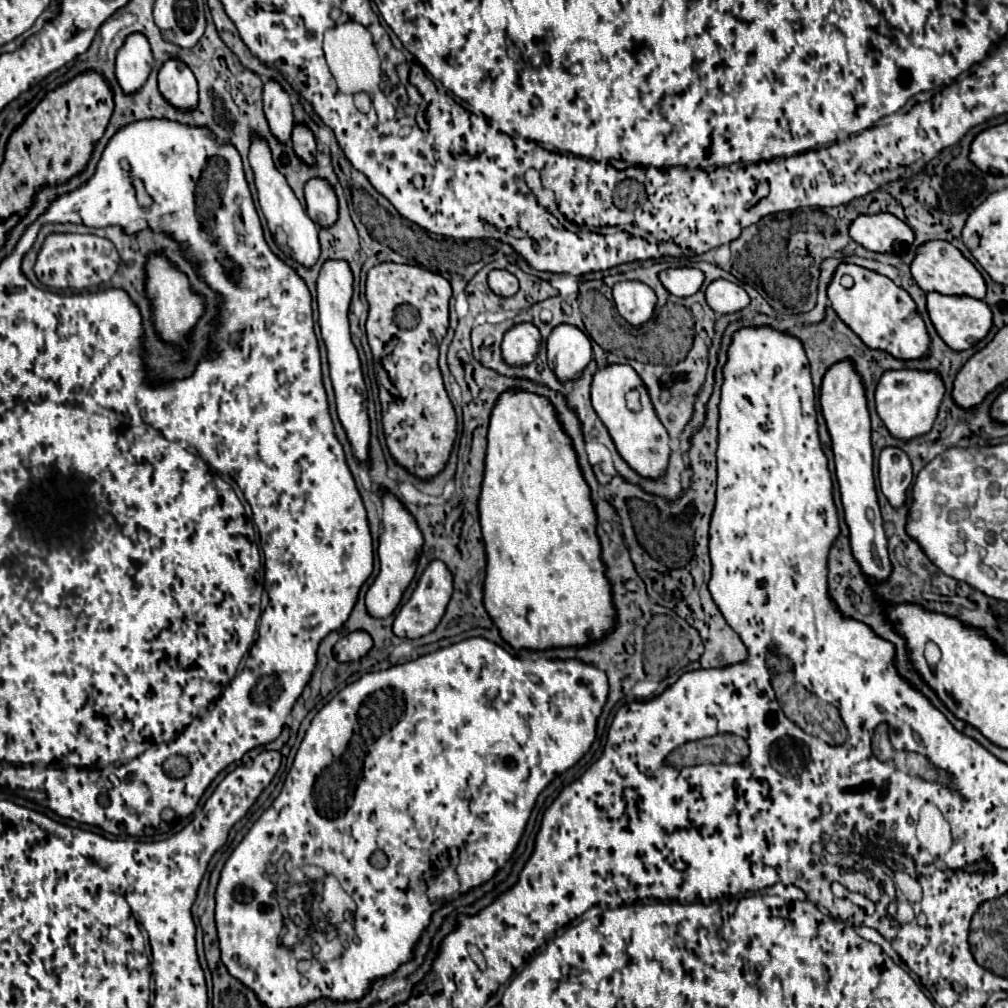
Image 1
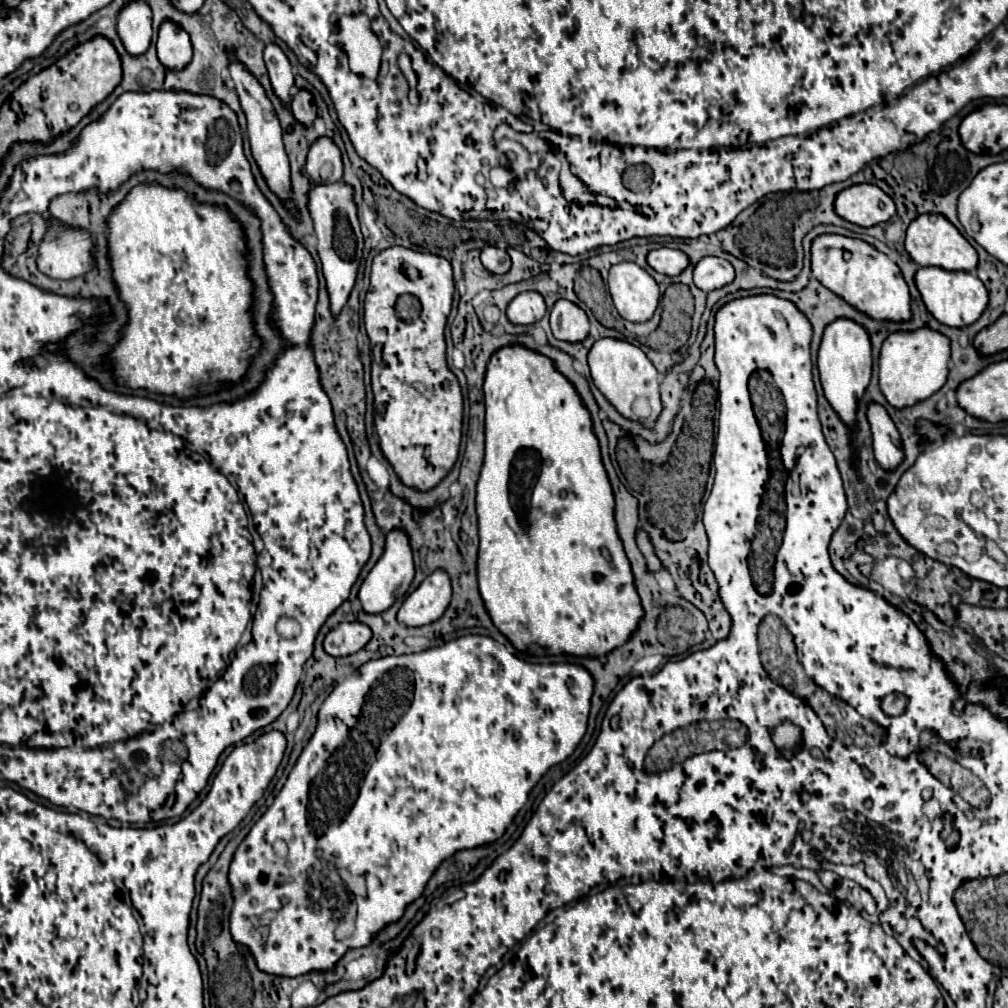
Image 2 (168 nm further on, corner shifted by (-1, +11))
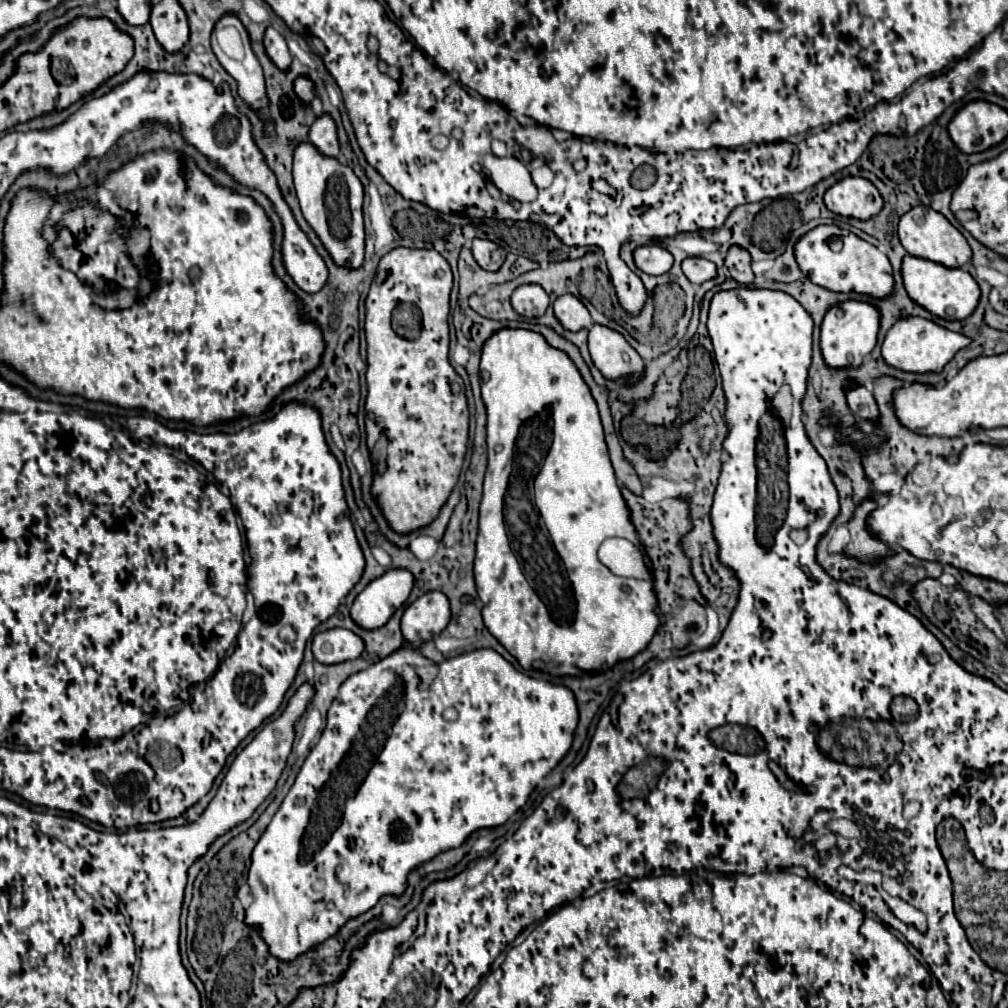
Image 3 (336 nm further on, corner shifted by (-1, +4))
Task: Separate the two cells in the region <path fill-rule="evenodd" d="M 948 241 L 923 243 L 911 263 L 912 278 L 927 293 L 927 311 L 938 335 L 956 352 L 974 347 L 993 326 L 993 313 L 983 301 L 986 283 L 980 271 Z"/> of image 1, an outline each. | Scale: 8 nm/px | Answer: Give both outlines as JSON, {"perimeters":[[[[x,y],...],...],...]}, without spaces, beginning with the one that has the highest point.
{"perimeters":[[[[945,240],[923,243],[911,263],[912,278],[919,290],[926,293],[936,292],[941,295],[984,300],[987,294],[984,277],[973,263],[962,254],[952,243]]],[[[936,292],[927,293],[927,311],[938,335],[944,343],[956,352],[974,347],[982,341],[993,326],[993,313],[981,299],[953,297]]]]}

